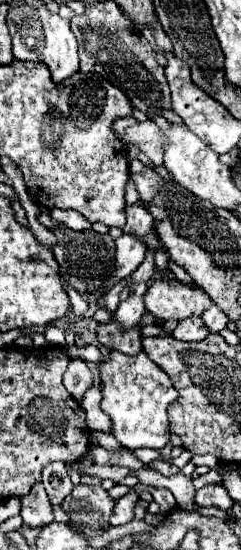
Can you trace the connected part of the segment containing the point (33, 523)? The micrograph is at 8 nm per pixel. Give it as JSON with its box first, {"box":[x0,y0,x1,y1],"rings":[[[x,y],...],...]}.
{"box":[20,482,54,528],"rings":[[[38,482],[30,490],[28,496],[21,497],[21,504],[20,516],[24,520],[24,526],[28,526],[28,528],[44,526],[44,524],[50,524],[54,520],[52,504],[48,500],[48,494],[46,494],[42,482]]]}

